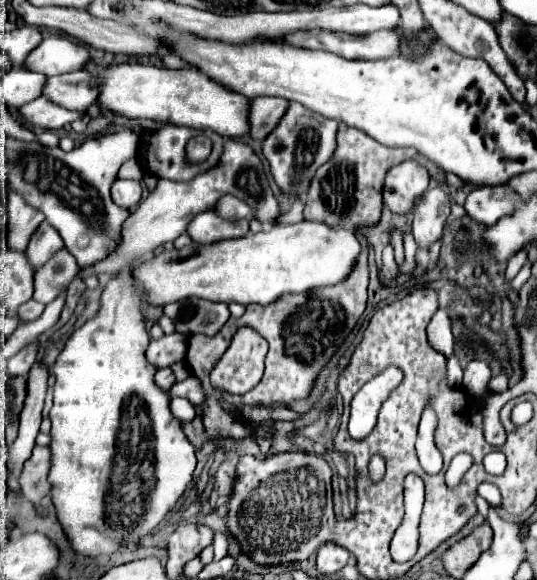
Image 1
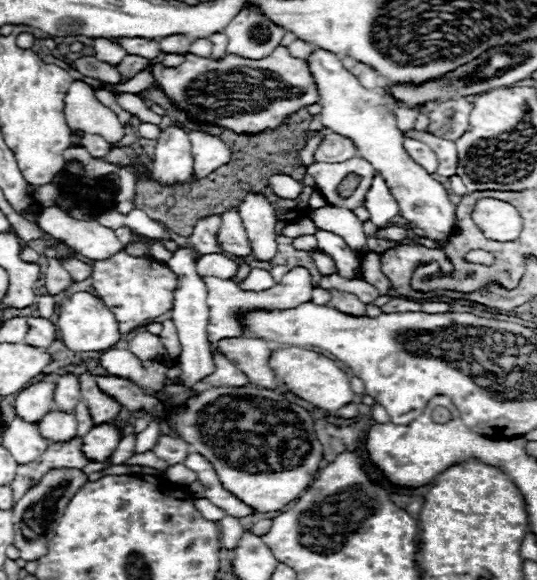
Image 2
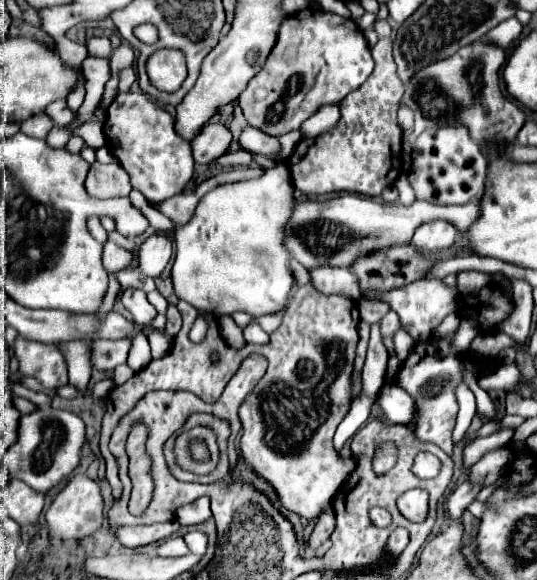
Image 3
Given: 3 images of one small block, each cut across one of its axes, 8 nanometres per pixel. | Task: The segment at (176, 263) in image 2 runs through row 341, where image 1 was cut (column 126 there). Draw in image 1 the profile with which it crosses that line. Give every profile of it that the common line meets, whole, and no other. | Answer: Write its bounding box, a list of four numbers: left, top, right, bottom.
[112,180,142,208]

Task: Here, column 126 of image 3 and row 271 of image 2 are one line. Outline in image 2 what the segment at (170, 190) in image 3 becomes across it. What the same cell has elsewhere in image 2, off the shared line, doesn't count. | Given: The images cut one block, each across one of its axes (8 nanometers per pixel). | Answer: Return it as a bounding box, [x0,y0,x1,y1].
[90,250,178,334]

